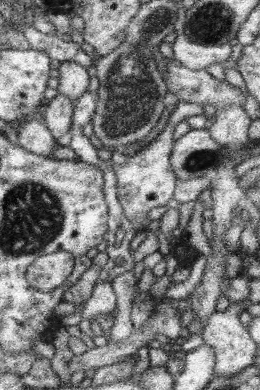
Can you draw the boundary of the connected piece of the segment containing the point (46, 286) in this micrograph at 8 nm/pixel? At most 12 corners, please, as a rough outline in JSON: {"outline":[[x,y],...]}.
{"outline":[[72,254],[36,256],[24,278],[44,294],[72,274]]}

